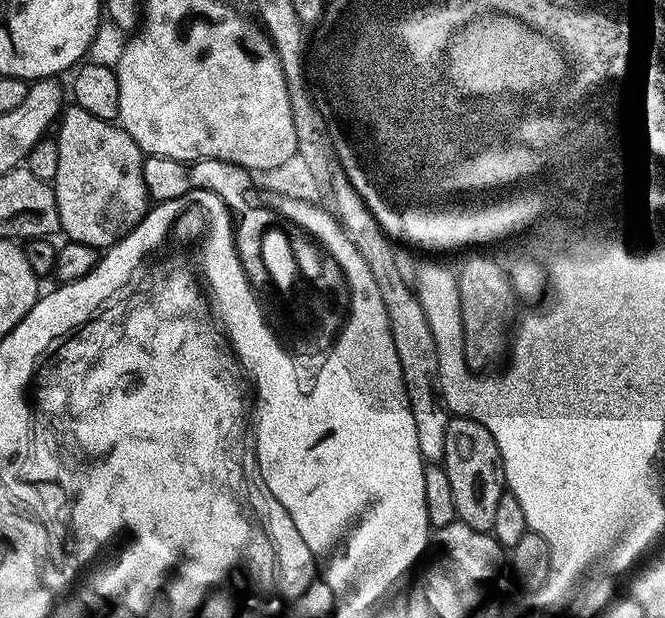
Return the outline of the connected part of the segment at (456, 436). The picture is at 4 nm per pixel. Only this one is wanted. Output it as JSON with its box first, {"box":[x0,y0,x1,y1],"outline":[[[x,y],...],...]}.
{"box":[438,414,502,529],"outline":[[[456,414],[447,421],[438,445],[438,462],[450,486],[452,516],[466,526],[487,529],[492,523],[498,489],[502,484],[502,461],[499,443],[489,425],[472,414]]]}

